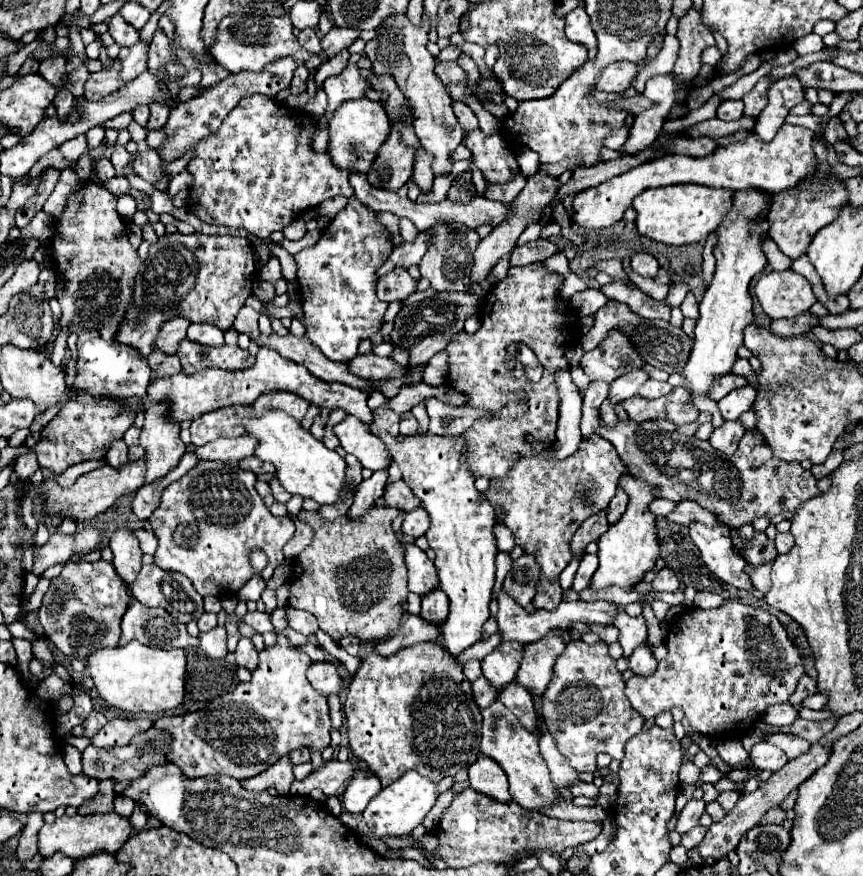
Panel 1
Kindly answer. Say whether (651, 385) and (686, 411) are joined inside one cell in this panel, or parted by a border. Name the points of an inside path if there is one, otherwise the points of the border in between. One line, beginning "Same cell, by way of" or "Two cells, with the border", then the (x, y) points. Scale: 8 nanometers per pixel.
Two cells, with the border (636, 396), (636, 398), (643, 399), (658, 399), (659, 397), (663, 397), (663, 395), (669, 393), (669, 391), (671, 391), (672, 388)

